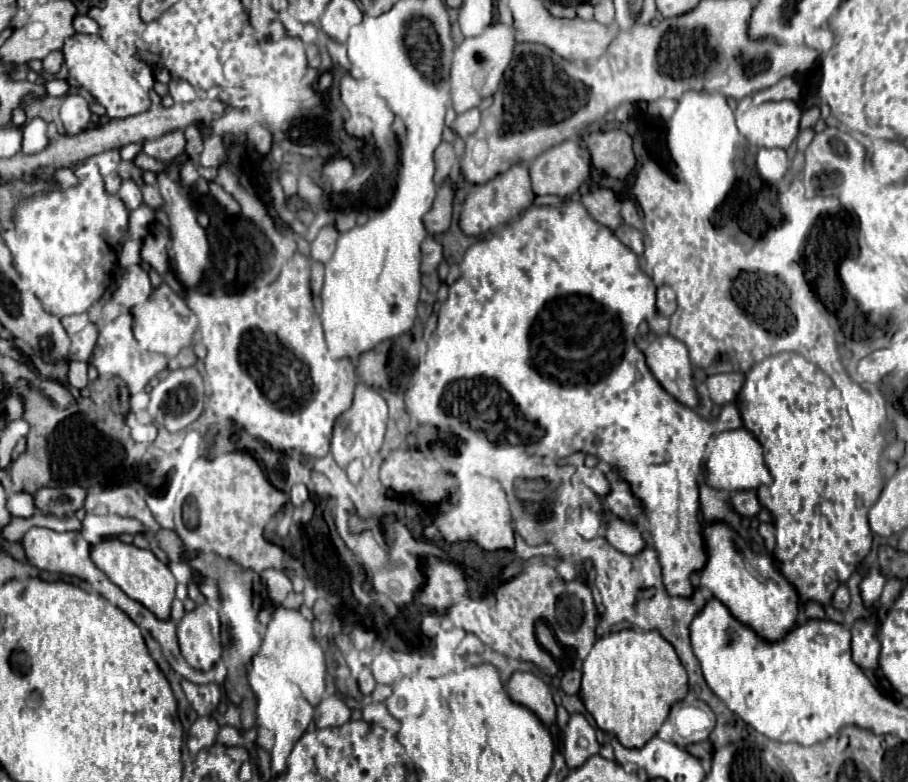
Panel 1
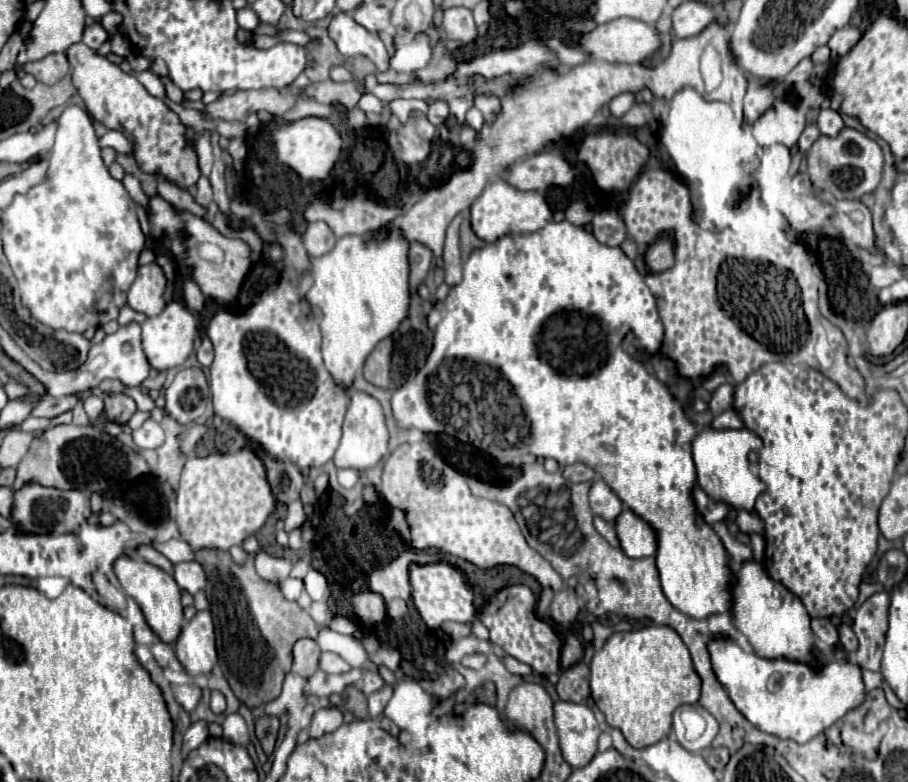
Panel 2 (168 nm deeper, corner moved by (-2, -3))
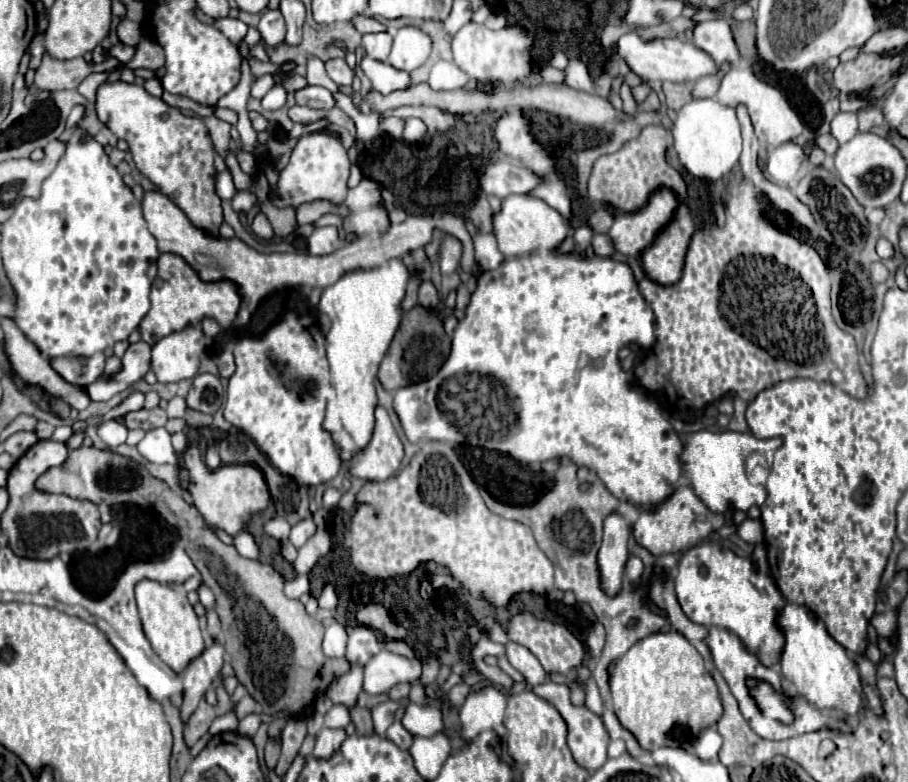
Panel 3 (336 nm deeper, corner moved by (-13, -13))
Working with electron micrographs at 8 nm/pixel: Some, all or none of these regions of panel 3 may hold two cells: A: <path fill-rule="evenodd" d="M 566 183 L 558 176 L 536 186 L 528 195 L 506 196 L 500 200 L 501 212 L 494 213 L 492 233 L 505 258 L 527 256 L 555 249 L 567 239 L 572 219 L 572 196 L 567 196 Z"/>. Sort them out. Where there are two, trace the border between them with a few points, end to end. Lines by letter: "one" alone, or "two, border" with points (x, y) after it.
A: two, border (528, 195), (532, 194), (543, 199), (568, 223)

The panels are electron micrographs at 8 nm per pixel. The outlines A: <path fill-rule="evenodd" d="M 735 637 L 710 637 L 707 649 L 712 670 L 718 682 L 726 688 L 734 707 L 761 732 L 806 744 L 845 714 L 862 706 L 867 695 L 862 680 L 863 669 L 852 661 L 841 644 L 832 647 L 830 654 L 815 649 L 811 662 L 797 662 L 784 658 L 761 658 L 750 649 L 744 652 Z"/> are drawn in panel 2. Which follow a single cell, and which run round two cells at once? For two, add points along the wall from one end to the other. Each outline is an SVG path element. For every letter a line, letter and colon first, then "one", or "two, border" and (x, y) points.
A: one

